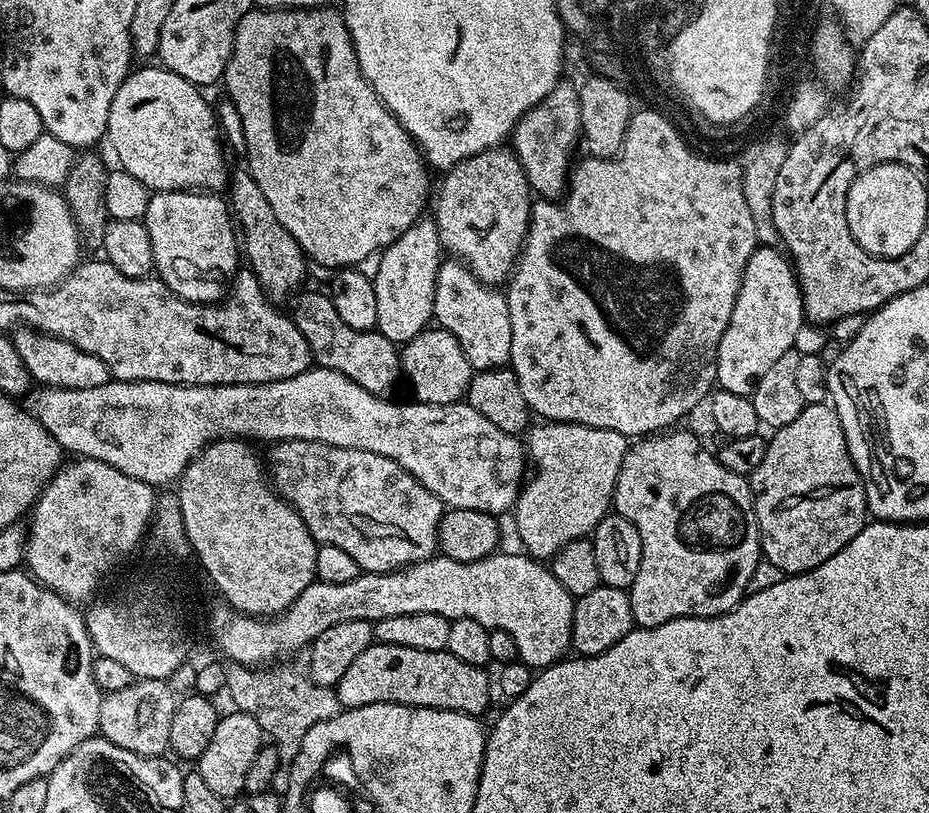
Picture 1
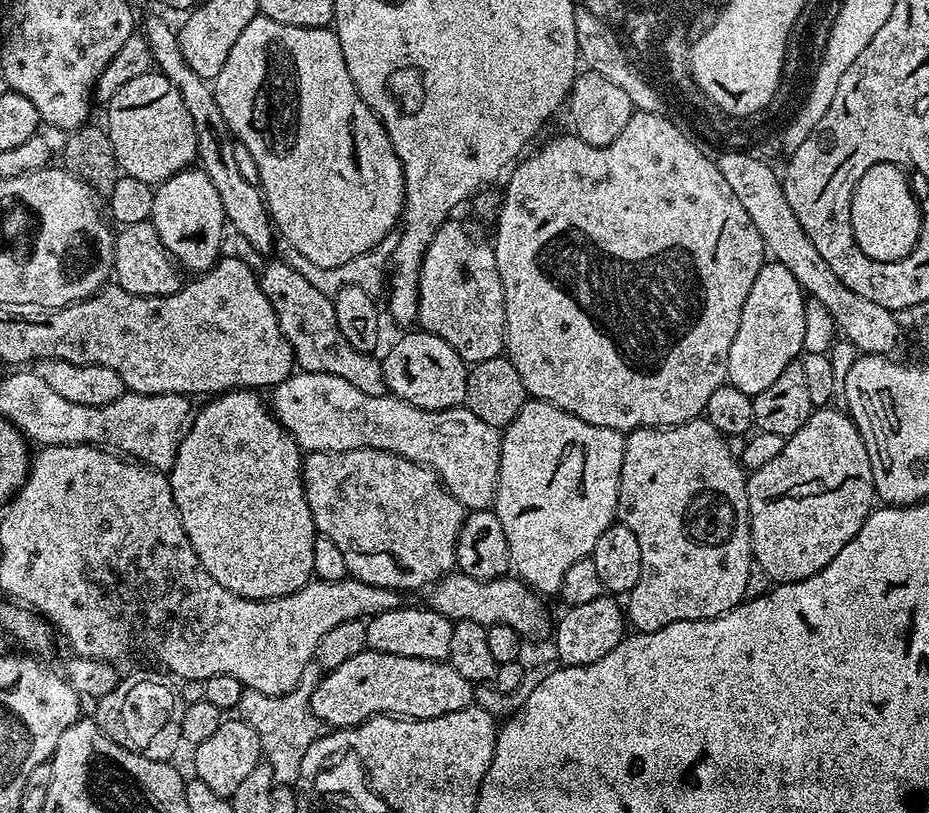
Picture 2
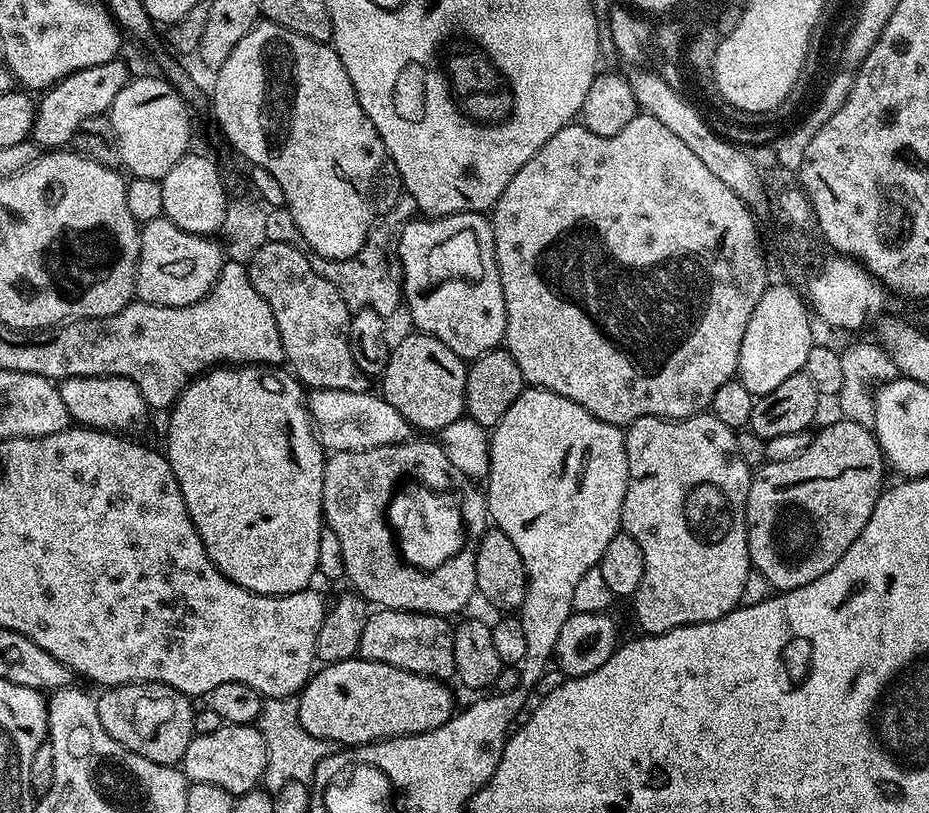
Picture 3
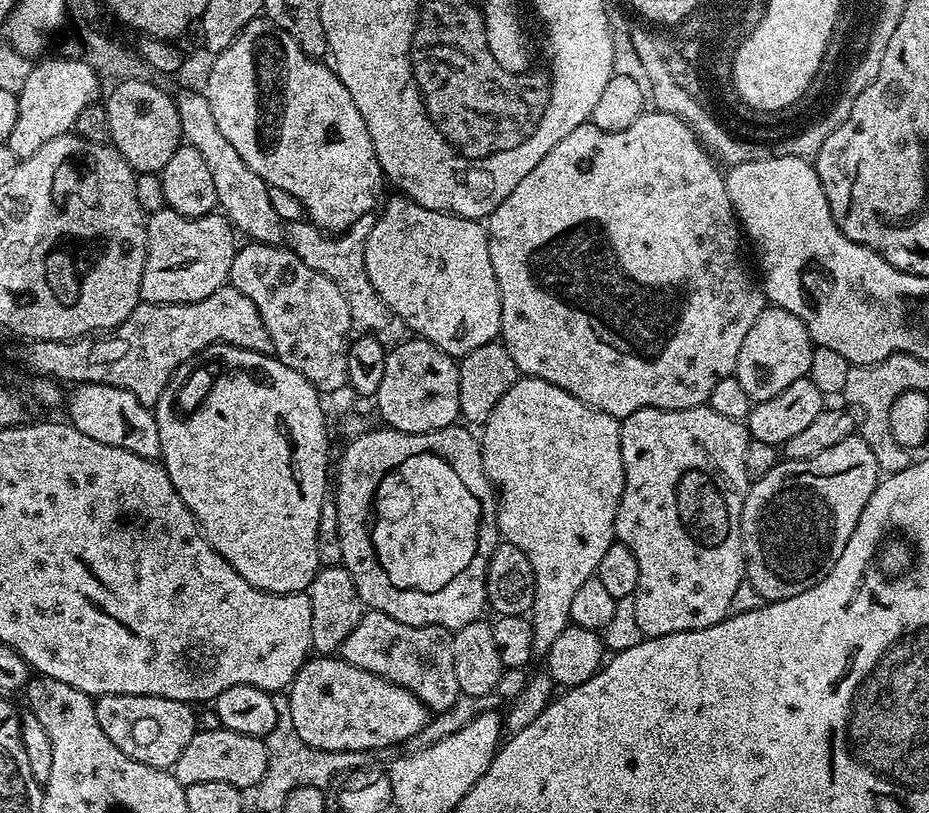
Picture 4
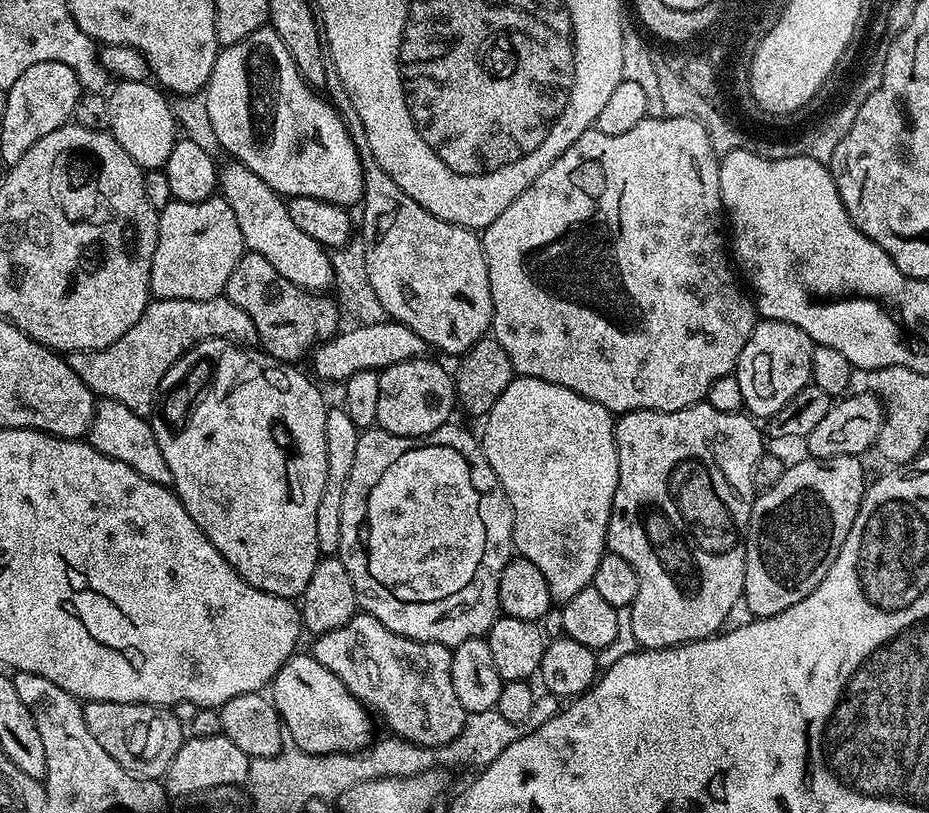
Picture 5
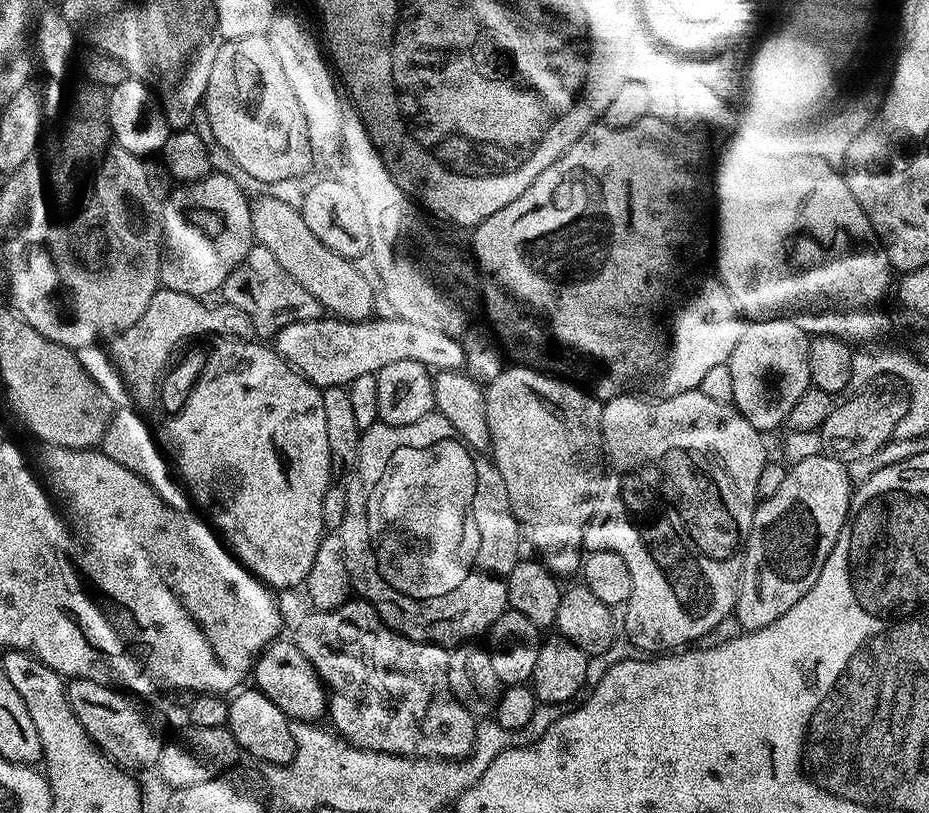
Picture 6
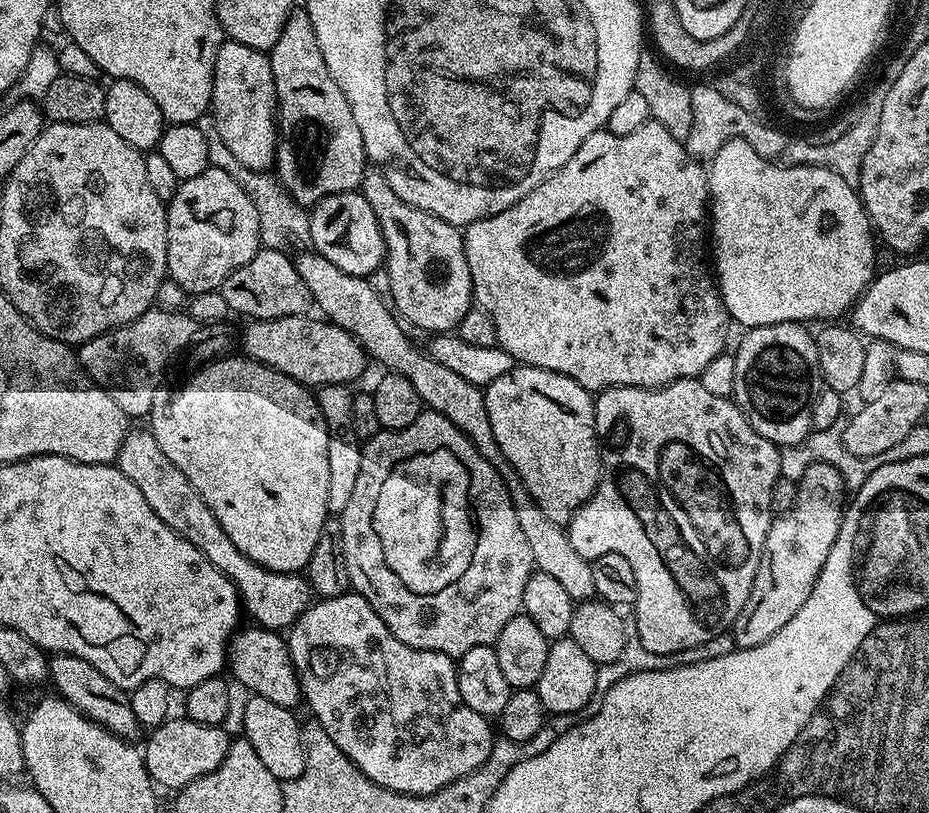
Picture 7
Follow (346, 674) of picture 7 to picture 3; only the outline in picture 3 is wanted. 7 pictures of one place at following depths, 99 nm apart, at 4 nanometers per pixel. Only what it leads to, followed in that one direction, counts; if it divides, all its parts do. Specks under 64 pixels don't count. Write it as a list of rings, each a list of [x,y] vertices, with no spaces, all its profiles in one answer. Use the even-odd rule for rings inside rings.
[[[380,608],[373,612],[376,613],[372,617],[369,615],[362,626],[359,659],[386,662],[423,676],[448,678],[455,673],[454,628],[445,617],[393,608]]]

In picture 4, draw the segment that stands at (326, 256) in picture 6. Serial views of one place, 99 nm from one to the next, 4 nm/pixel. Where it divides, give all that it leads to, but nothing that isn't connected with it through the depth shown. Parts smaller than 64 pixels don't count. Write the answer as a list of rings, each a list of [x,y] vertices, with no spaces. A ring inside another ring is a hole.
[[[203,91],[184,92],[176,100],[176,109],[180,119],[180,135],[183,143],[189,148],[198,150],[202,154],[202,159],[206,162],[206,167],[210,170],[214,178],[214,190],[218,193],[218,208],[226,217],[229,224],[237,233],[245,232],[249,241],[257,244],[279,245],[282,240],[282,221],[278,214],[274,214],[274,206],[270,206],[270,194],[268,193],[268,183],[226,142],[222,130],[218,130],[218,121],[214,119],[214,114],[210,110],[210,102]]]

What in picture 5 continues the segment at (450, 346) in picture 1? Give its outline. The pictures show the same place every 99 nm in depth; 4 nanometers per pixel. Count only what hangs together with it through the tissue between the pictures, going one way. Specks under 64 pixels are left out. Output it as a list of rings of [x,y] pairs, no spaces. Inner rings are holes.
[[[428,359],[398,362],[380,372],[376,424],[390,434],[425,436],[453,419],[452,407],[458,404],[453,373]]]

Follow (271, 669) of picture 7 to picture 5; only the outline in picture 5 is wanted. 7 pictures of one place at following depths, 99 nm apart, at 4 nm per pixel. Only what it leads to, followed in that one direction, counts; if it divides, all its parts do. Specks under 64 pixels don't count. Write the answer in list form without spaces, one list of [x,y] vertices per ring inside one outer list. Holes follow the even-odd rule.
[[[293,654],[284,663],[282,670],[273,678],[270,685],[270,699],[276,706],[276,712],[284,721],[287,735],[297,749],[310,754],[330,752],[358,752],[362,748],[369,747],[373,743],[372,719],[373,713],[369,711],[363,702],[347,688],[342,681],[322,662],[318,662],[311,654]]]

